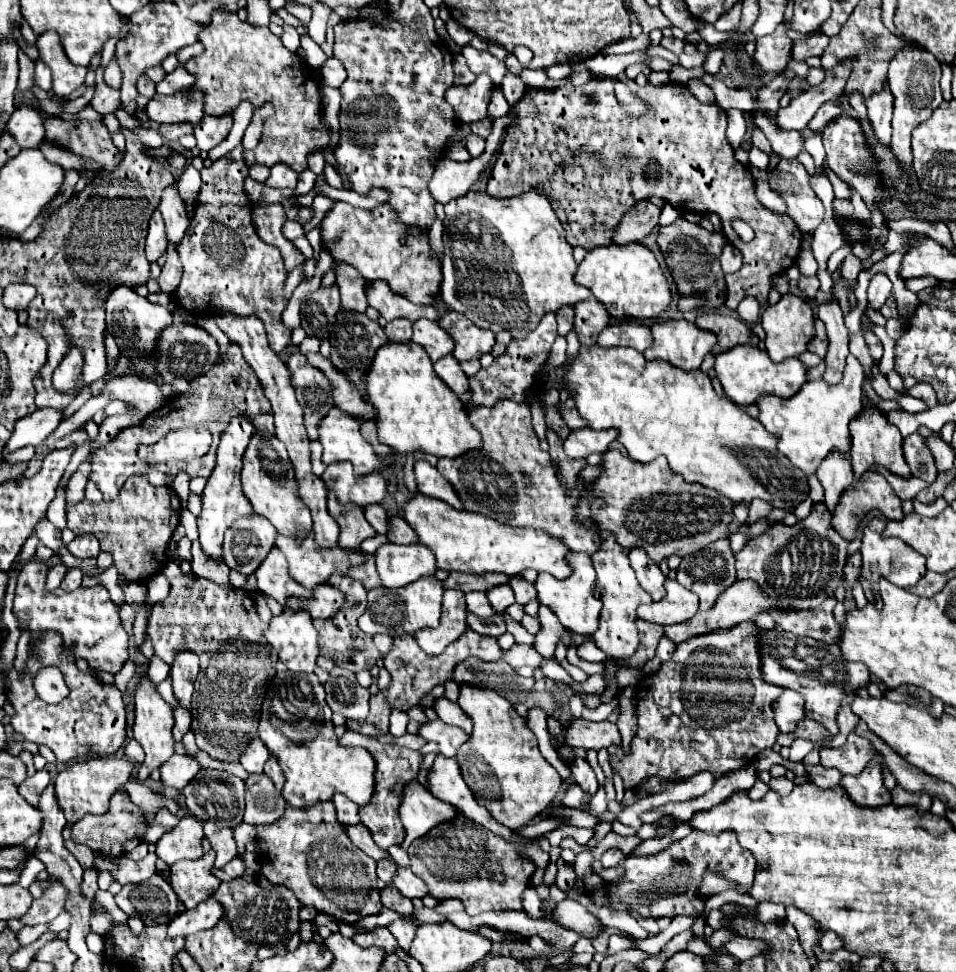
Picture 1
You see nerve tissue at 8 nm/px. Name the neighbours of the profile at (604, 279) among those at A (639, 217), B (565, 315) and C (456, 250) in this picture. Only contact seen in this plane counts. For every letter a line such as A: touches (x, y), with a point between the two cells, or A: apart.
A: touches (626, 242)
B: apart
C: touches (579, 283)

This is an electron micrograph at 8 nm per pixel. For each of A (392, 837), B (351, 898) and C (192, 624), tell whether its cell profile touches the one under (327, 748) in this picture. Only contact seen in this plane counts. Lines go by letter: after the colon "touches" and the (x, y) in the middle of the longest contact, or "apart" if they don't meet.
A: touches (374, 765)
B: touches (307, 805)
C: touches (260, 716)

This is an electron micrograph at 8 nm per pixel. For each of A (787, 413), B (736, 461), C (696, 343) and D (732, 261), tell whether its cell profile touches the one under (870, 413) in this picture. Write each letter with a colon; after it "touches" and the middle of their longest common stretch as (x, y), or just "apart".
A: touches (849, 429)
B: apart
C: apart
D: apart

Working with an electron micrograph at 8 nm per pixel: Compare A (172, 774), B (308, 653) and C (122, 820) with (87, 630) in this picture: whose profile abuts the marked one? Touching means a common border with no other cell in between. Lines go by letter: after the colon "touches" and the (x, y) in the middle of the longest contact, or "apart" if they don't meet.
A: apart
B: apart
C: apart

